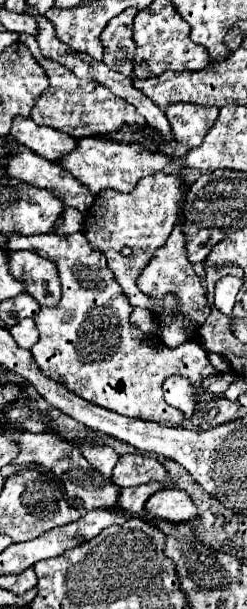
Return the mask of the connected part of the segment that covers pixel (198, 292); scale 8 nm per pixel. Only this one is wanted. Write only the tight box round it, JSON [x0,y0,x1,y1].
[139,212,209,324]

